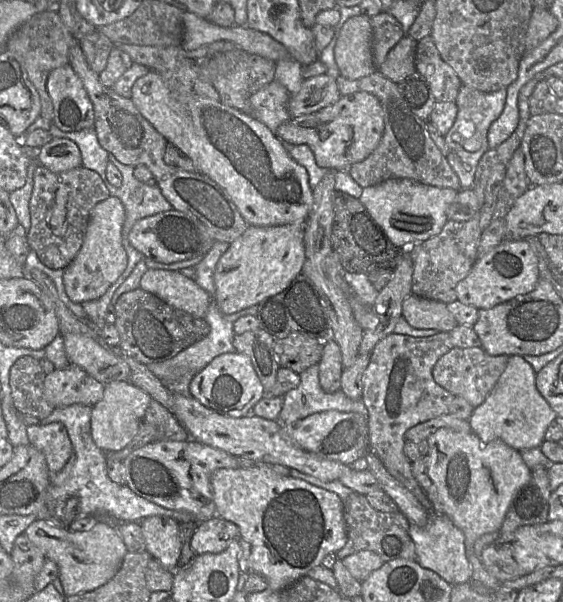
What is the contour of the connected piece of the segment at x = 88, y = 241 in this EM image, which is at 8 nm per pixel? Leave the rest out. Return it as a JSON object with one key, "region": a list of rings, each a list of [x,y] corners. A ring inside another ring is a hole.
{"region":[[[108,197],[91,210],[82,247],[64,269],[63,283],[72,302],[82,304],[99,299],[125,270],[127,254],[122,244],[124,220],[124,205],[116,197]]]}

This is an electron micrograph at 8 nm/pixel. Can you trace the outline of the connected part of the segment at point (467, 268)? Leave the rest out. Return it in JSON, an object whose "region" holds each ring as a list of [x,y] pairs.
{"region":[[[479,212],[468,221],[448,219],[438,235],[408,248],[414,264],[412,294],[445,304],[457,300],[457,284],[469,274],[478,259],[478,246],[482,234],[479,220]]]}

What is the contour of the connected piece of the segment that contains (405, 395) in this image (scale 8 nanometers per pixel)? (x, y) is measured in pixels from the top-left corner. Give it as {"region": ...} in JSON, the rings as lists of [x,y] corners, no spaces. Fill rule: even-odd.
{"region":[[[438,332],[428,337],[391,333],[376,344],[364,372],[362,400],[368,411],[370,449],[389,474],[429,512],[430,501],[414,478],[412,463],[404,453],[405,433],[419,423],[449,414],[449,407],[456,396],[434,381],[432,371],[437,361],[452,348],[449,332]]]}

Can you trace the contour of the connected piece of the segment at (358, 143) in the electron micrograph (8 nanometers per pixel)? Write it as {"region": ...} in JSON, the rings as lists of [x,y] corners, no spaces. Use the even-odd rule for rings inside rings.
{"region":[[[360,91],[340,96],[336,102],[314,113],[291,117],[277,128],[275,135],[282,142],[308,145],[319,167],[340,171],[367,158],[379,145],[383,132],[380,101],[376,96]]]}

